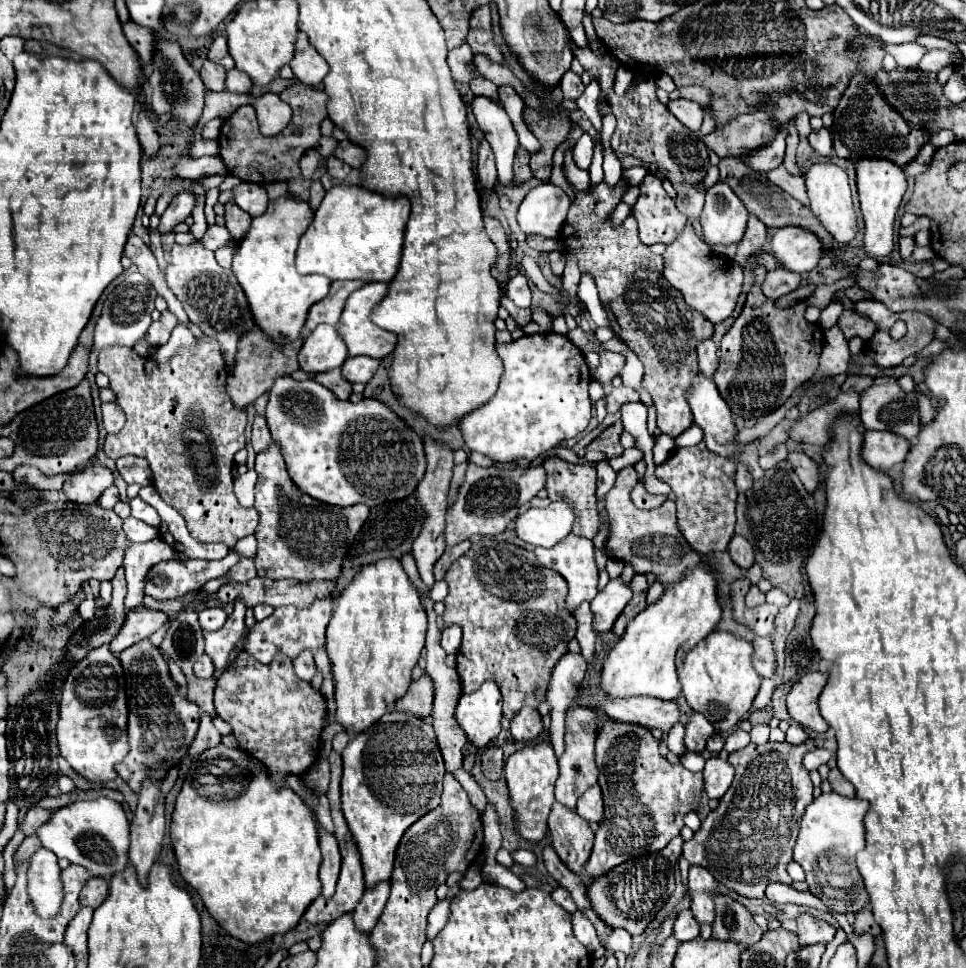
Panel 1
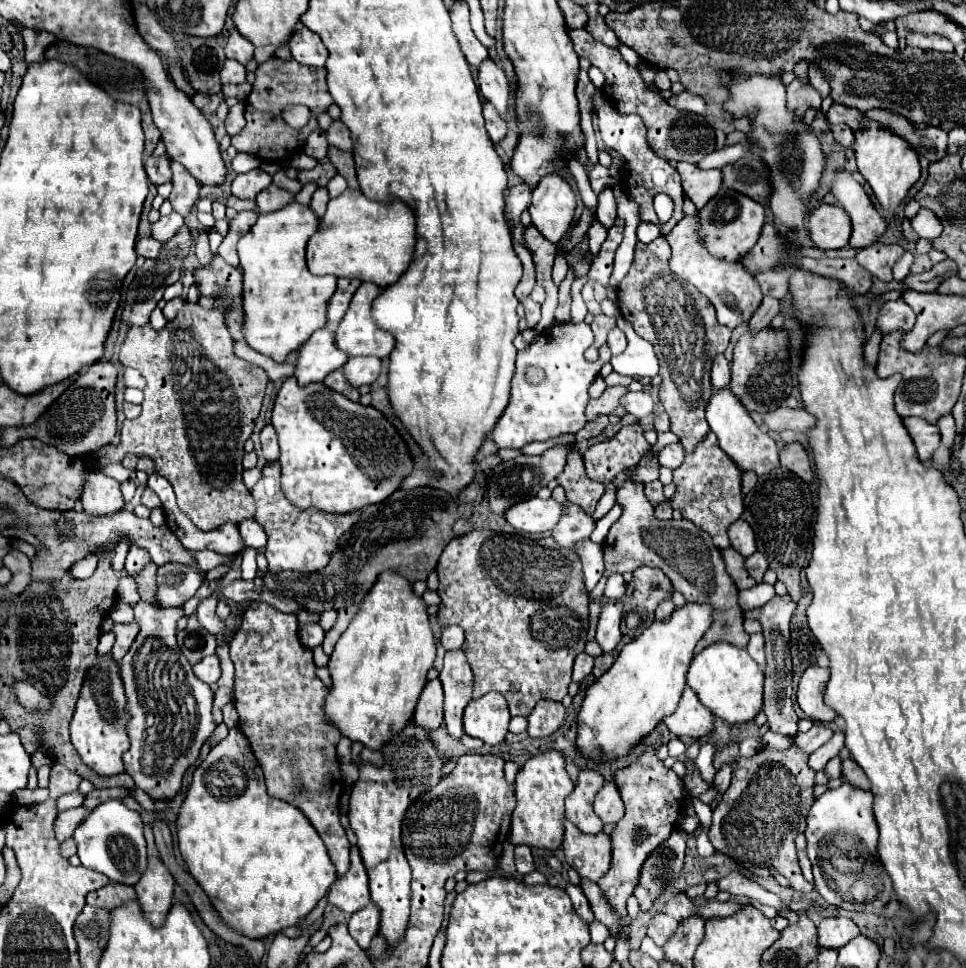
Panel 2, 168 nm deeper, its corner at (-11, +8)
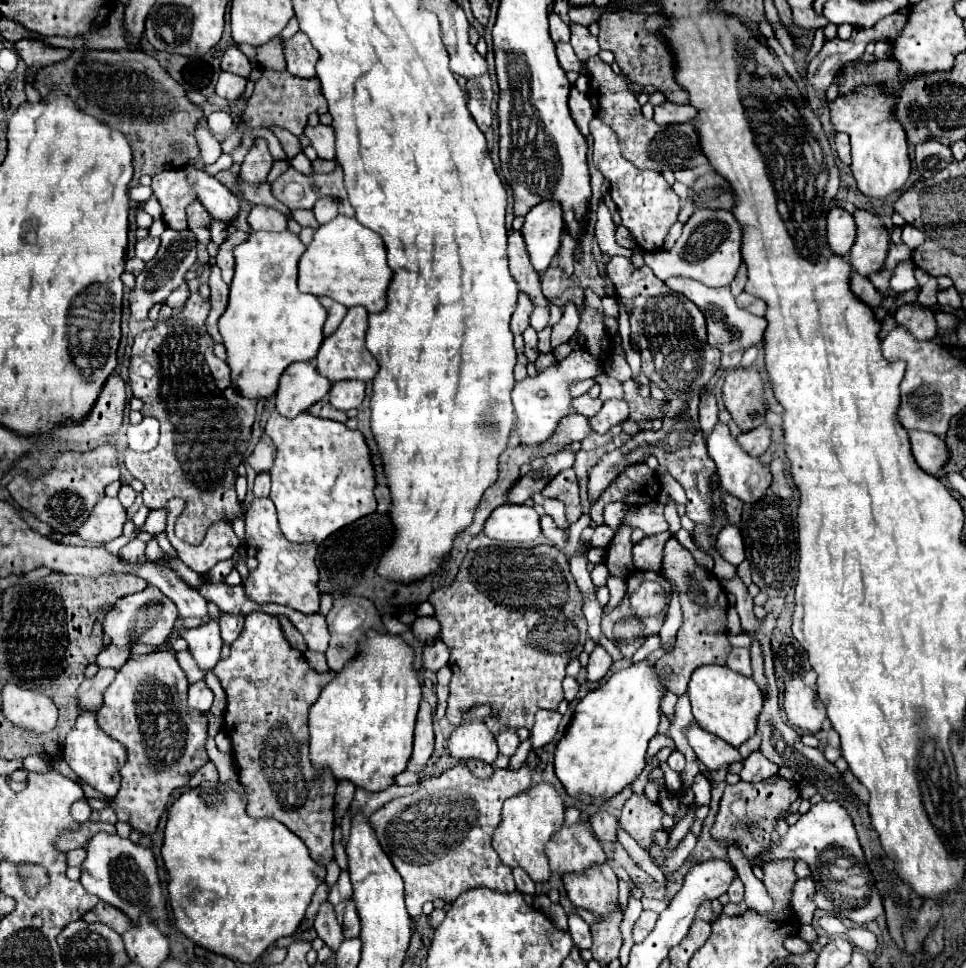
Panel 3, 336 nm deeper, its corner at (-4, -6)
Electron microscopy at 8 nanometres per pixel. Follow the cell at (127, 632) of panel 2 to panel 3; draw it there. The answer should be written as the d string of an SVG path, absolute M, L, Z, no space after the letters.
M99 668L93 678L87 678L77 690L79 704L85 710L97 710L103 704L103 692L115 678L115 668Z

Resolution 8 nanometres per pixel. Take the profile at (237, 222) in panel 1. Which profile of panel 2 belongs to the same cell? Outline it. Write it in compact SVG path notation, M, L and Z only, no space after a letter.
M256 168L256 170L250 170L246 174L238 174L232 182L232 194L236 198L242 198L242 200L254 200L258 196L258 192L262 192L266 186L272 184L272 178Z

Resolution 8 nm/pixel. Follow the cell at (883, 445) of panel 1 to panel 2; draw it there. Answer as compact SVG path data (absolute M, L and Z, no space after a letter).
M904 418L904 426L908 428L916 450L918 450L918 458L922 462L930 460L934 450L940 446L940 430L934 424L924 422L924 418Z

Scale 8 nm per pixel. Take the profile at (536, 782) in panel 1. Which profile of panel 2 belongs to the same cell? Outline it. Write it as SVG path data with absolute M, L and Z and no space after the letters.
M544 752L530 758L516 776L516 808L512 812L510 826L510 842L514 846L526 844L532 848L556 850L564 840L564 800L574 790L566 768L564 756L560 752Z

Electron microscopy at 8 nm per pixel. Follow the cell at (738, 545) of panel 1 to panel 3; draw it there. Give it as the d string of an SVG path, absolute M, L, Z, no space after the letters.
M727 524L719 536L717 536L717 550L719 554L731 562L733 566L739 566L745 560L745 550L743 550L743 538L737 526Z

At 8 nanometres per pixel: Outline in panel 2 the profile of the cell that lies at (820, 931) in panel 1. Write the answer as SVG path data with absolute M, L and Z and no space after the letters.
M824 918L818 926L818 940L822 948L838 950L860 934L860 928L850 918Z

